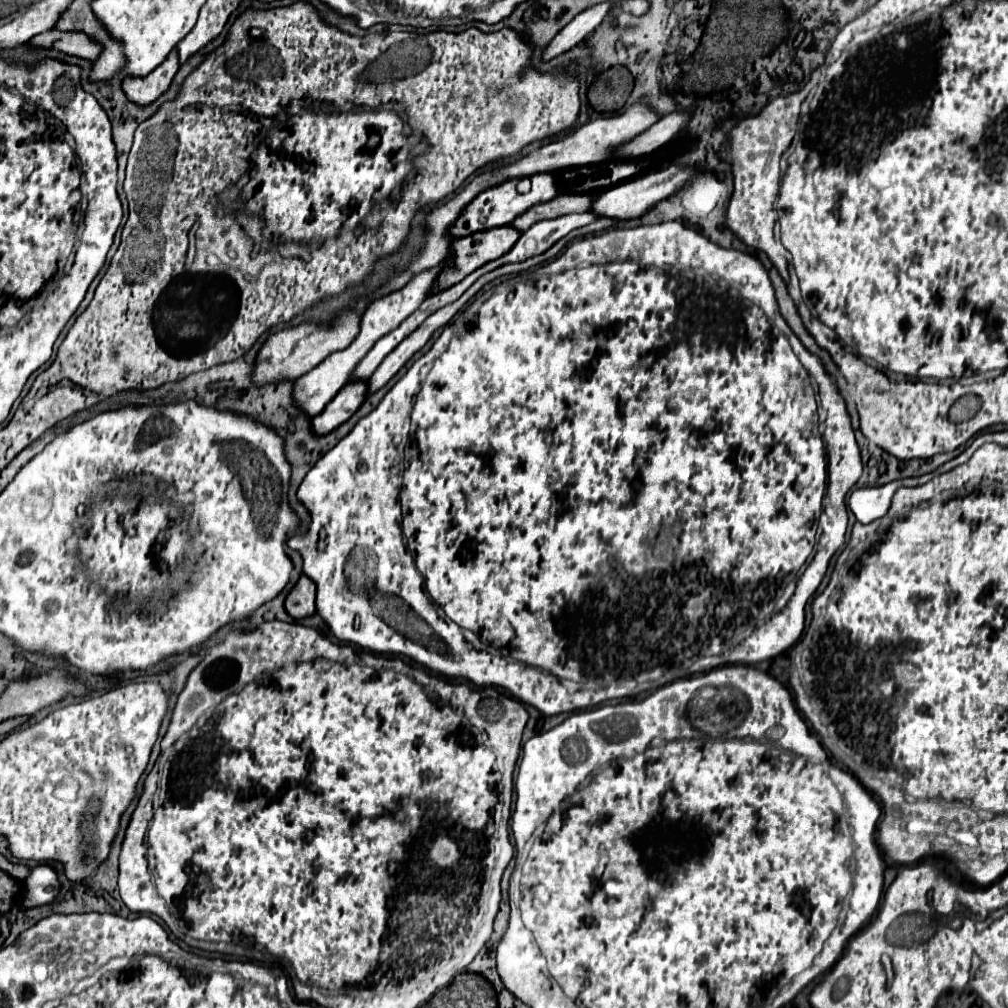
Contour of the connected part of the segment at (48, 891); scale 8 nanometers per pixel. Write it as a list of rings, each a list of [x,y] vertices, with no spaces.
[[[38,865],[24,881],[24,907],[38,907],[56,901],[60,893],[58,871],[50,865]]]

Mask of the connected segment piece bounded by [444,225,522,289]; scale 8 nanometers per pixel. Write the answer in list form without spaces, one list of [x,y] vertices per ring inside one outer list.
[[[496,227],[480,233],[472,233],[462,239],[454,239],[450,251],[456,253],[456,265],[444,273],[444,289],[462,281],[468,273],[506,255],[522,233],[514,227]]]

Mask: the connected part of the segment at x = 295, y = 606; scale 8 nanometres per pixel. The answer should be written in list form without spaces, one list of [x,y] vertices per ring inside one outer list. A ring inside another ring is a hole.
[[[306,575],[300,577],[300,581],[294,585],[294,589],[286,597],[286,611],[292,619],[304,619],[312,617],[316,613],[316,585]]]

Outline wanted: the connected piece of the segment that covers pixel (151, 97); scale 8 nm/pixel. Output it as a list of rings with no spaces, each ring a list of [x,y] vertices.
[[[176,49],[146,77],[124,77],[122,81],[122,89],[124,93],[128,93],[130,101],[136,101],[138,105],[148,105],[152,101],[156,101],[170,85],[172,77],[176,75],[180,67],[178,61],[178,53]]]

